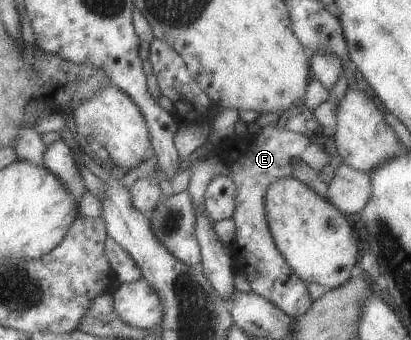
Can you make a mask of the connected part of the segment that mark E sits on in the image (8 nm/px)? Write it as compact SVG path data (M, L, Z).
M267 125L258 128L250 133L249 139L249 142L242 142L242 152L238 150L238 146L236 146L234 152L232 152L232 150L226 152L226 154L228 154L226 160L230 158L230 166L228 169L223 170L232 178L234 186L236 186L234 210L230 215L232 220L234 220L236 228L234 246L236 246L236 250L239 251L234 251L232 254L234 260L236 260L236 264L238 264L238 271L245 276L253 293L256 293L260 298L264 298L264 300L267 300L270 304L274 304L278 310L284 312L284 314L288 314L290 318L300 318L300 316L304 316L305 312L308 312L308 309L312 306L312 300L304 285L305 282L299 276L296 276L296 273L288 266L288 263L282 258L280 252L276 250L276 246L268 230L266 216L264 216L264 214L266 214L266 212L264 212L264 194L266 194L268 186L270 186L272 182L276 182L278 178L286 178L286 176L292 177L292 166L290 163L292 158L304 162L304 164L307 164L308 168L312 168L314 172L322 172L322 168L324 168L326 162L328 162L328 156L326 156L326 150L323 150L320 144L312 142L308 136L298 134L298 132L280 130L276 128L276 125Z

